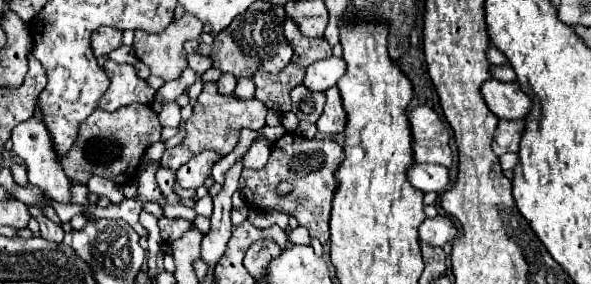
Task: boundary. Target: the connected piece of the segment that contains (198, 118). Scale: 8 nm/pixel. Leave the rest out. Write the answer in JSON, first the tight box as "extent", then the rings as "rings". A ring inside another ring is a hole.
{"extent":[161,83,267,171],"rings":[[[205,83],[203,91],[193,107],[193,115],[187,121],[187,137],[173,149],[167,149],[161,157],[161,167],[177,171],[183,163],[187,163],[189,159],[193,159],[195,155],[199,155],[203,149],[211,149],[217,155],[225,157],[227,153],[231,153],[235,149],[235,143],[239,139],[239,131],[243,127],[247,129],[261,129],[265,125],[265,115],[267,115],[267,107],[257,101],[257,99],[247,99],[241,101],[233,95],[223,97],[217,93],[217,85],[215,83]]]}

